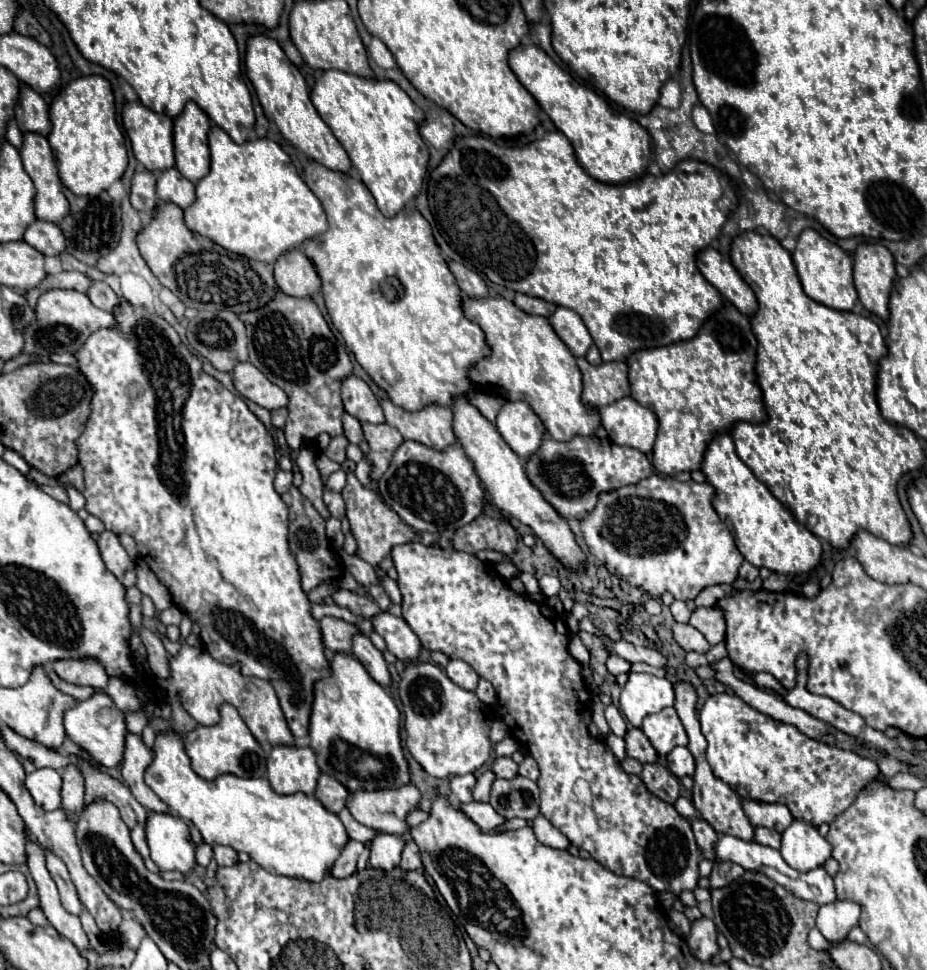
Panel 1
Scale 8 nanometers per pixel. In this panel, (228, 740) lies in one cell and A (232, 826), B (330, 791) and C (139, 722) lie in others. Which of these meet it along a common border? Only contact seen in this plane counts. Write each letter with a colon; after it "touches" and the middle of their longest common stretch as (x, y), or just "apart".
A: touches (217, 775)
B: apart
C: apart

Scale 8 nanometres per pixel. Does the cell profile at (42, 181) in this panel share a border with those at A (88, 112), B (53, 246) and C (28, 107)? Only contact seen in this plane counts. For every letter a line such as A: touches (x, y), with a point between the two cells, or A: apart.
A: touches (54, 161)
B: touches (45, 221)
C: touches (35, 132)

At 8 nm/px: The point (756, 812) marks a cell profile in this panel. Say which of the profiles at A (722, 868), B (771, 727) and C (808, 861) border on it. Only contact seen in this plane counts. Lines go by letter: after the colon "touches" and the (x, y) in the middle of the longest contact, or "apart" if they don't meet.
A: apart
B: touches (772, 802)
C: touches (788, 826)

